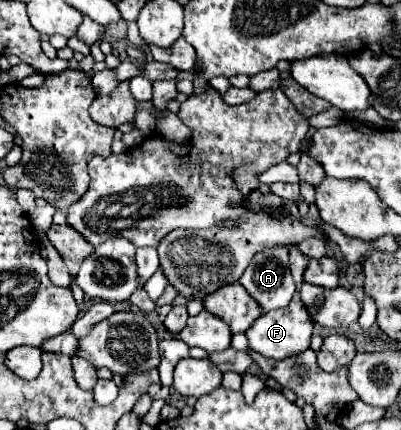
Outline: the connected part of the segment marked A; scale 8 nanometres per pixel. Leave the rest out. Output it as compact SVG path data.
M275 246L261 250L239 278L239 284L261 304L263 312L287 306L295 294L295 282L289 268L289 246Z

